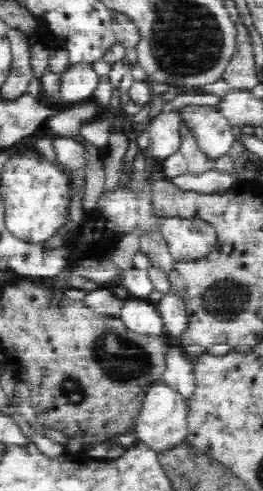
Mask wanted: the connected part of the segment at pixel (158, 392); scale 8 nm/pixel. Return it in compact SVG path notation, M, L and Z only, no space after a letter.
M155 383L147 390L140 412L136 415L135 430L138 442L147 445L157 455L178 447L188 437L186 403L166 384Z

